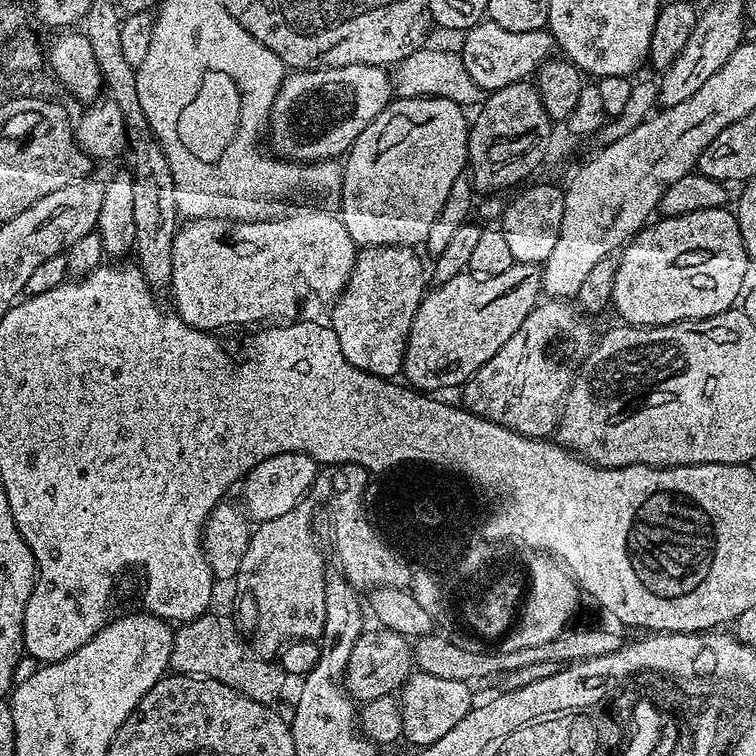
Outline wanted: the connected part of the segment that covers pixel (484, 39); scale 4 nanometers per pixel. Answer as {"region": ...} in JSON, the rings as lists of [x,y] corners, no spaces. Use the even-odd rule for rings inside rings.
{"region":[[[491,22],[475,24],[467,29],[464,38],[464,48],[459,49],[459,54],[464,59],[470,78],[485,93],[497,92],[502,86],[527,81],[553,55],[556,48],[552,33],[547,29],[515,32],[502,30],[502,26]]]}

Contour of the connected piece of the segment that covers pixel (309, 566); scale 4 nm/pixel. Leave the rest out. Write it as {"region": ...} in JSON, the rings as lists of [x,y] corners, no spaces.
{"region":[[[297,510],[282,514],[282,518],[259,521],[252,528],[252,537],[246,546],[246,554],[242,554],[242,566],[238,566],[234,581],[234,587],[244,595],[240,600],[238,627],[241,632],[250,634],[251,643],[265,658],[275,657],[293,640],[319,641],[326,622],[326,567],[312,533],[312,524],[302,513]]]}

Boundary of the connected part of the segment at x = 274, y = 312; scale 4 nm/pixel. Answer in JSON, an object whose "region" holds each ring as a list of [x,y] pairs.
{"region":[[[308,208],[305,212],[292,212],[289,216],[280,216],[277,220],[265,218],[263,220],[223,220],[222,218],[198,218],[197,220],[185,219],[176,229],[173,238],[173,276],[170,285],[170,293],[176,299],[175,313],[180,315],[190,326],[194,326],[203,332],[220,330],[216,328],[228,328],[231,324],[256,324],[261,322],[284,322],[295,317],[300,303],[307,296],[321,296],[322,299],[331,301],[340,295],[346,286],[350,274],[354,270],[354,262],[358,245],[350,238],[350,230],[341,222],[335,211],[323,212],[320,208]]]}

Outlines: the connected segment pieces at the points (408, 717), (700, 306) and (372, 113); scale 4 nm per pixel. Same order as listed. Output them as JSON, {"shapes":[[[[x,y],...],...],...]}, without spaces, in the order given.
{"shapes":[[[[413,671],[398,693],[403,739],[422,749],[450,734],[450,730],[454,730],[454,726],[458,726],[458,722],[462,722],[462,718],[466,718],[468,711],[474,707],[470,689],[469,682],[453,682],[450,678],[434,678],[434,674]]],[[[727,207],[664,216],[624,244],[618,256],[611,307],[628,326],[677,324],[728,311],[745,291],[748,258],[735,211]]],[[[350,64],[337,68],[313,68],[311,70],[292,70],[285,75],[282,86],[274,98],[270,117],[270,132],[276,143],[275,151],[281,157],[296,162],[313,160],[336,160],[343,157],[352,143],[382,114],[382,110],[394,96],[394,80],[387,67],[379,64]]]]}

